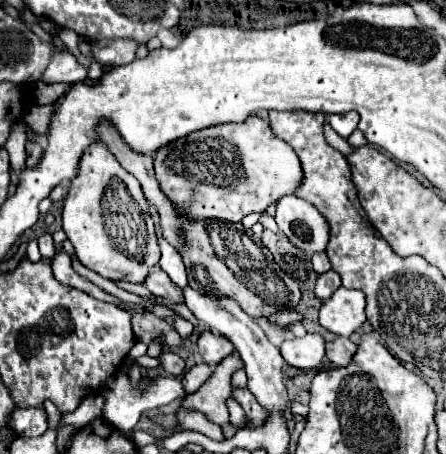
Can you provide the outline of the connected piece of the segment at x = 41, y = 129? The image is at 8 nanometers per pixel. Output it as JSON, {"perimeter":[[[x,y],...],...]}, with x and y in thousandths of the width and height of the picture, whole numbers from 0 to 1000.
{"perimeter":[[[108,229],[108,233],[67,233],[58,242],[54,269],[85,295],[85,315],[101,326],[105,322],[103,291],[112,282],[112,256],[121,256],[121,238],[126,229]]]}

